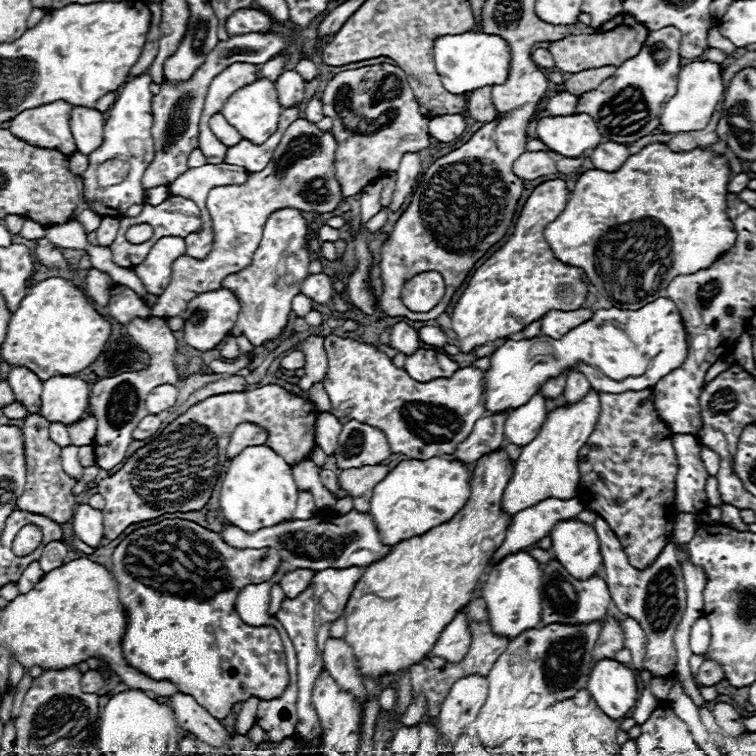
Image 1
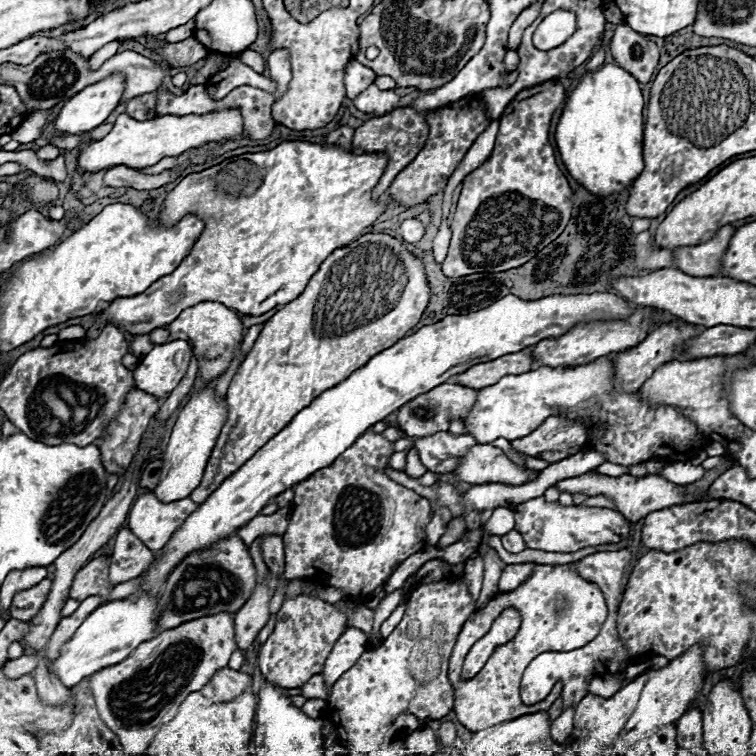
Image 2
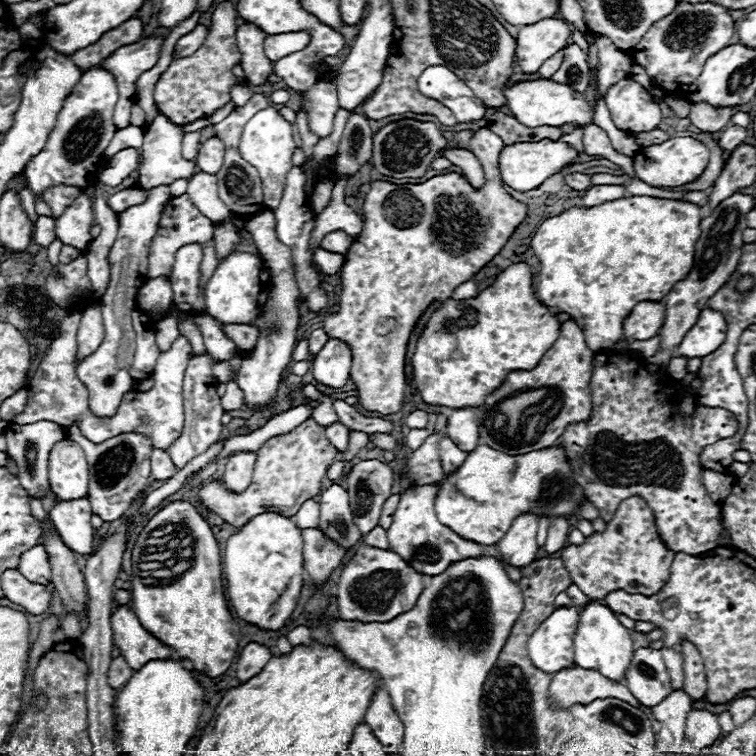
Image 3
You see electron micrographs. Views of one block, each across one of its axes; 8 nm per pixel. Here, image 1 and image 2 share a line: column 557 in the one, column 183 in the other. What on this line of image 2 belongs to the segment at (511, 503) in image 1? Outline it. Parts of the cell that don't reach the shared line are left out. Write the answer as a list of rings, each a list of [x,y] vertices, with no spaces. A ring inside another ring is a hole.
[[[202,388],[196,392],[190,402],[182,408],[170,442],[164,450],[164,464],[162,464],[162,474],[160,474],[160,484],[154,488],[154,494],[160,502],[176,502],[182,498],[188,498],[192,490],[200,484],[206,462],[210,458],[210,452],[216,444],[216,438],[224,426],[226,420],[226,402],[214,398],[214,388]]]

